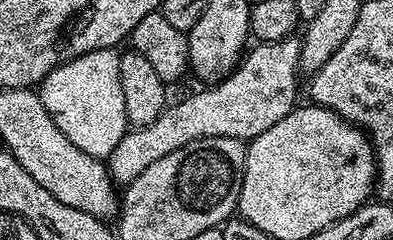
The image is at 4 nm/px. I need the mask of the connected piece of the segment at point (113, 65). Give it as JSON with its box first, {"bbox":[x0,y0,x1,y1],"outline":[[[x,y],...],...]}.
{"bbox":[37,49,129,159],"outline":[[[114,49],[94,50],[63,62],[43,78],[37,91],[45,108],[53,112],[57,128],[89,156],[110,159],[113,148],[127,135],[129,123],[121,92],[119,54]]]}

